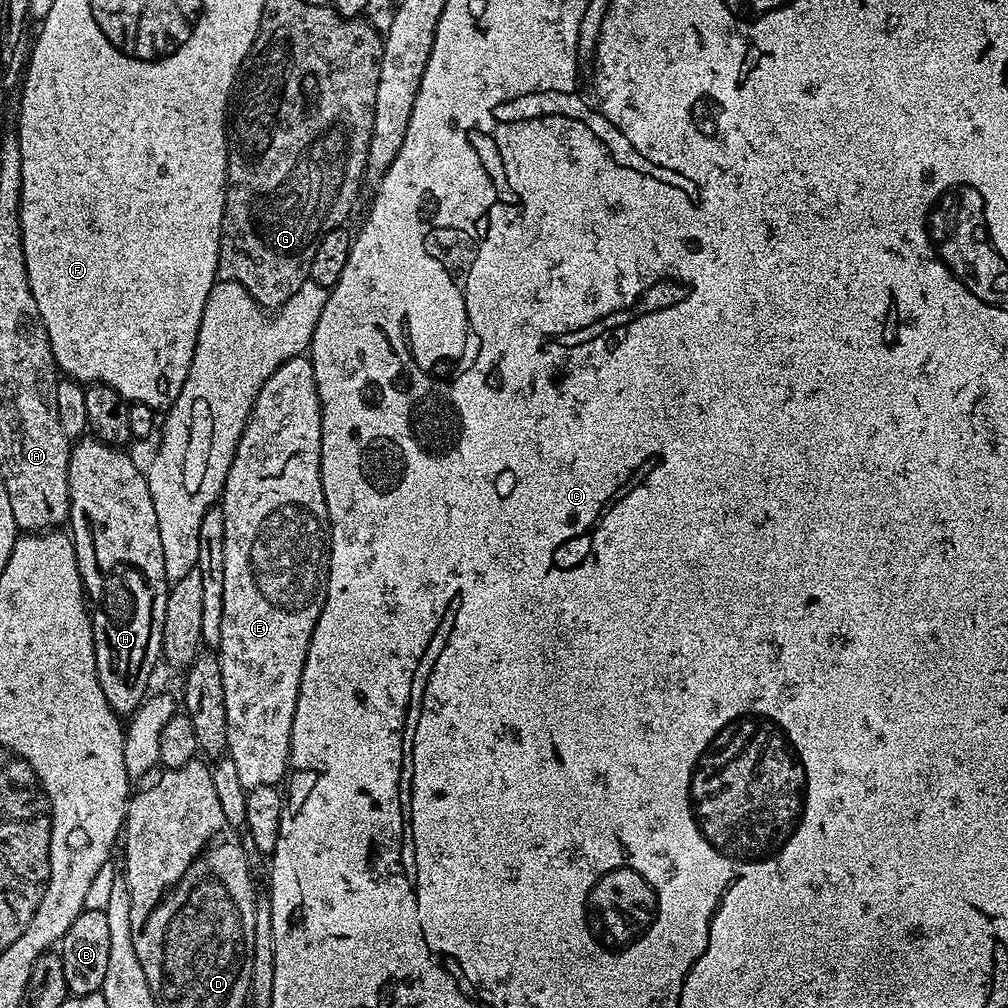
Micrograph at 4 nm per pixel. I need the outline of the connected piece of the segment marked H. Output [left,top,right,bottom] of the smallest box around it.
[67,438,170,718]

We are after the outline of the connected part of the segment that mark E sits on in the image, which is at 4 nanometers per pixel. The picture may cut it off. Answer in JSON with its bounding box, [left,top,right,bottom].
[218,355,330,789]

